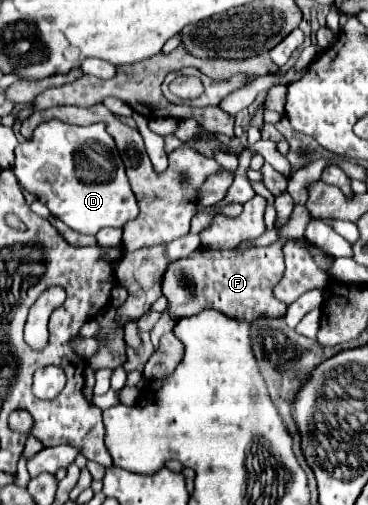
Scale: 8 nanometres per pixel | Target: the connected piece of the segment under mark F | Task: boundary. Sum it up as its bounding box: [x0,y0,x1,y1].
[162,241,286,321]

